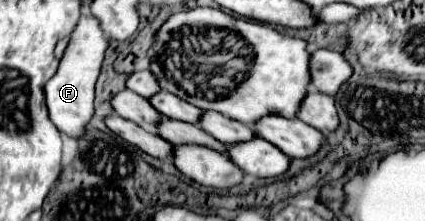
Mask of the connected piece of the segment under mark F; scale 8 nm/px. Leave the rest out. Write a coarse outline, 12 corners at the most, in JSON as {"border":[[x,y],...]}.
{"border":[[81,17],[45,85],[49,119],[83,139],[109,41]]}

